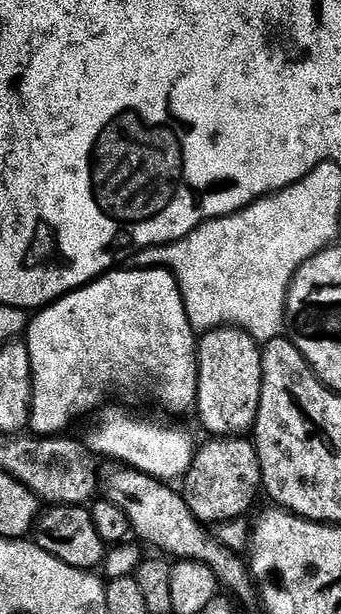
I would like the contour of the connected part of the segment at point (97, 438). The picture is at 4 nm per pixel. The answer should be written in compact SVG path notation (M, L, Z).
M110 408L98 413L99 421L88 430L85 437L85 443L92 453L112 456L120 465L136 468L155 480L175 482L186 475L197 444L191 441L185 429L174 428L171 424L158 424L155 420L146 420L143 416L122 412L119 408Z

